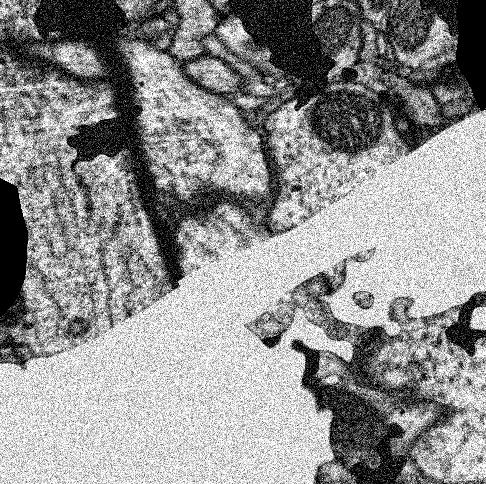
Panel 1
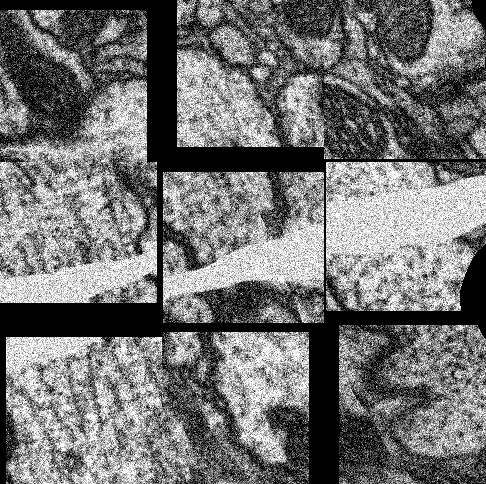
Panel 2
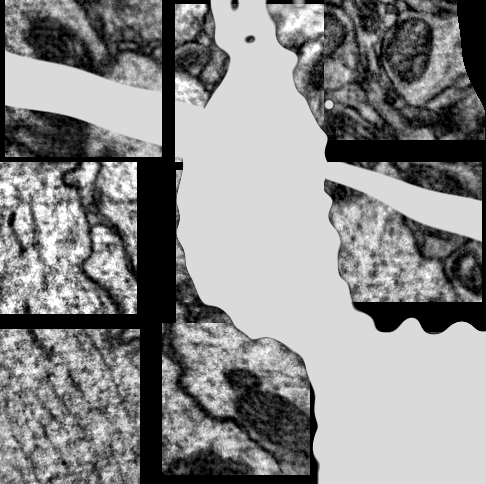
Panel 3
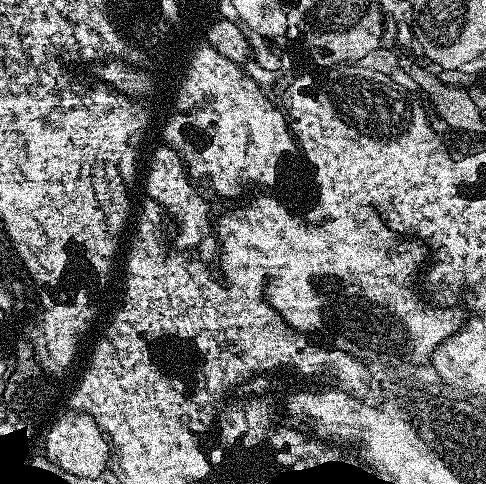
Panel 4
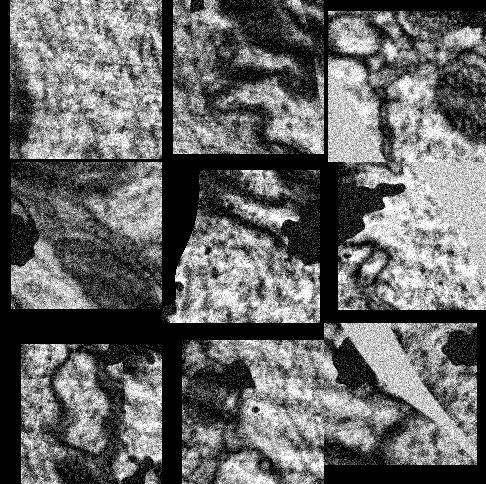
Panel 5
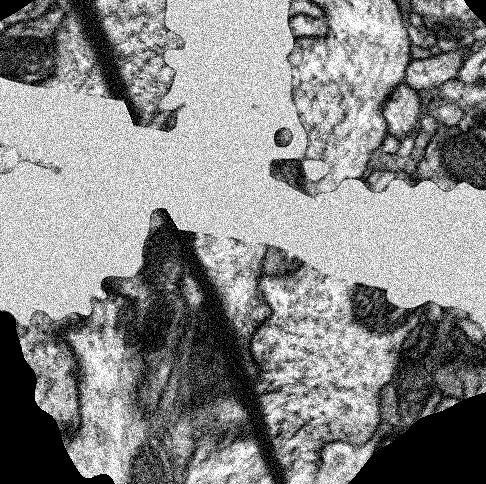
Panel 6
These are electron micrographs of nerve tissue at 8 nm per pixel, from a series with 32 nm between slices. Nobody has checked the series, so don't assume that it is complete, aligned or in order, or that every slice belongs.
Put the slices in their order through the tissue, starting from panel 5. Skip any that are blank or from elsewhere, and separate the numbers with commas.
5, 6, 2, 1, 4, 3

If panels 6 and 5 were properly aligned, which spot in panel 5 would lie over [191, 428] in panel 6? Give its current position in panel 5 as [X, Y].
[68, 202]

